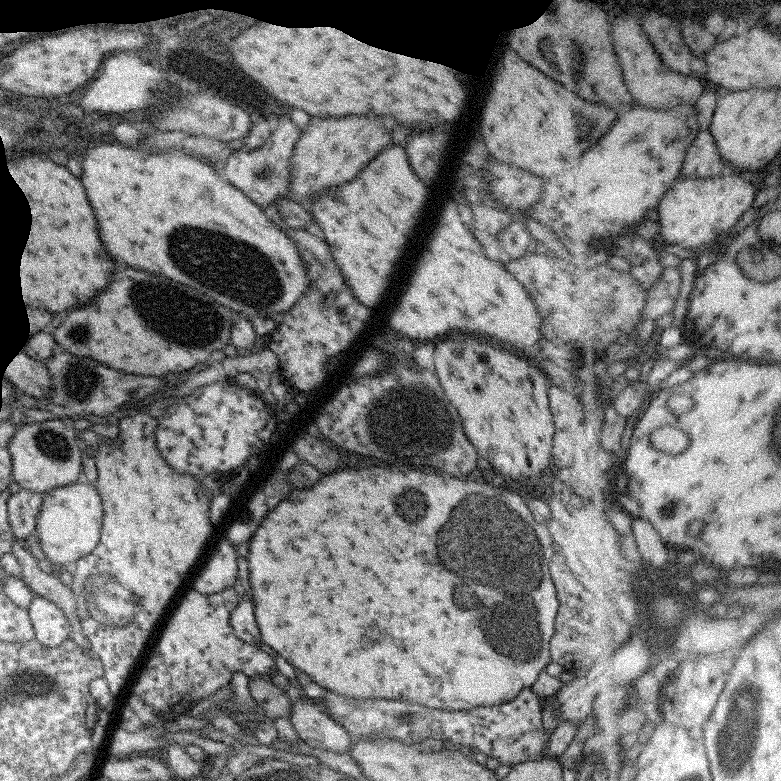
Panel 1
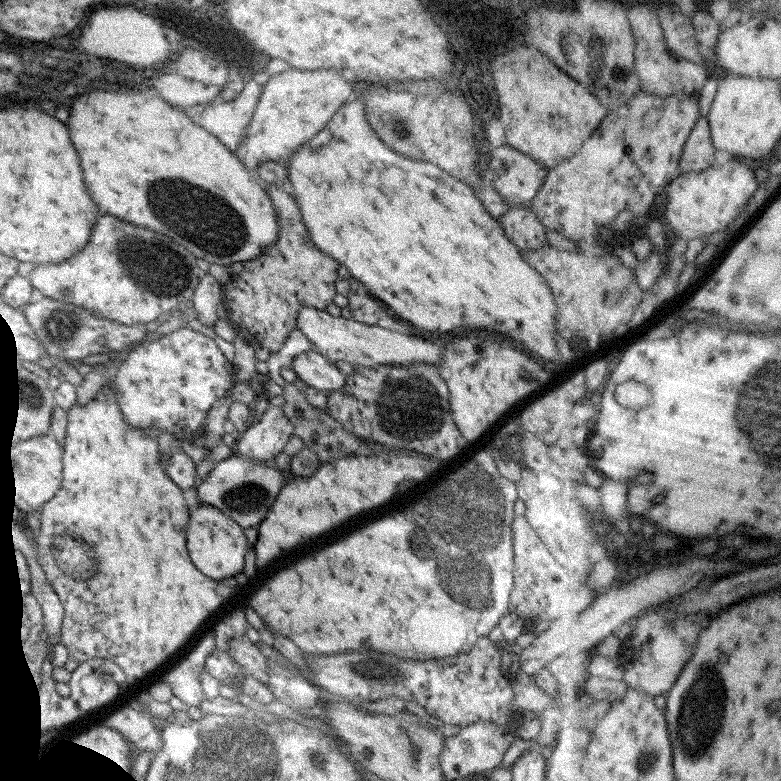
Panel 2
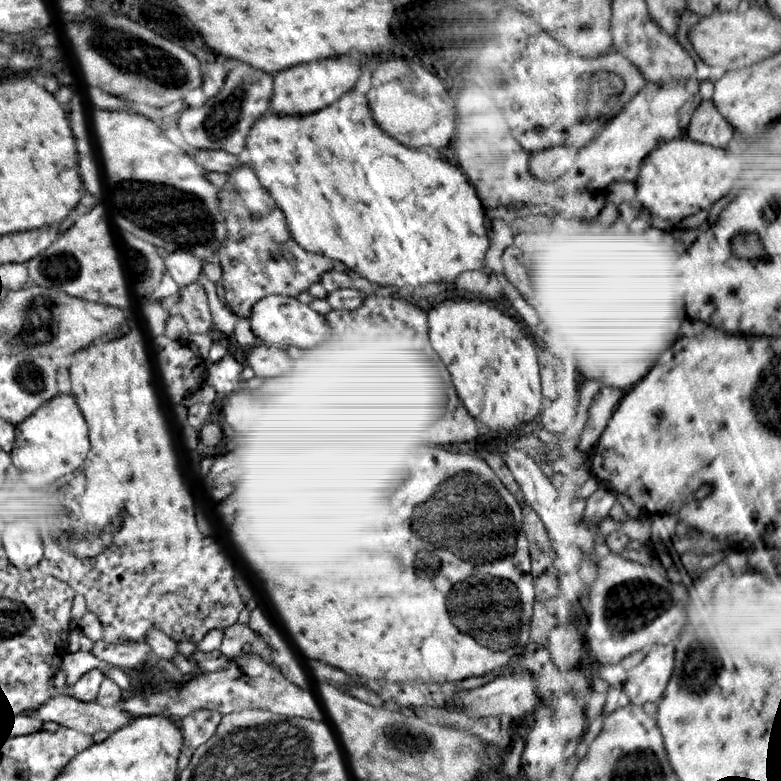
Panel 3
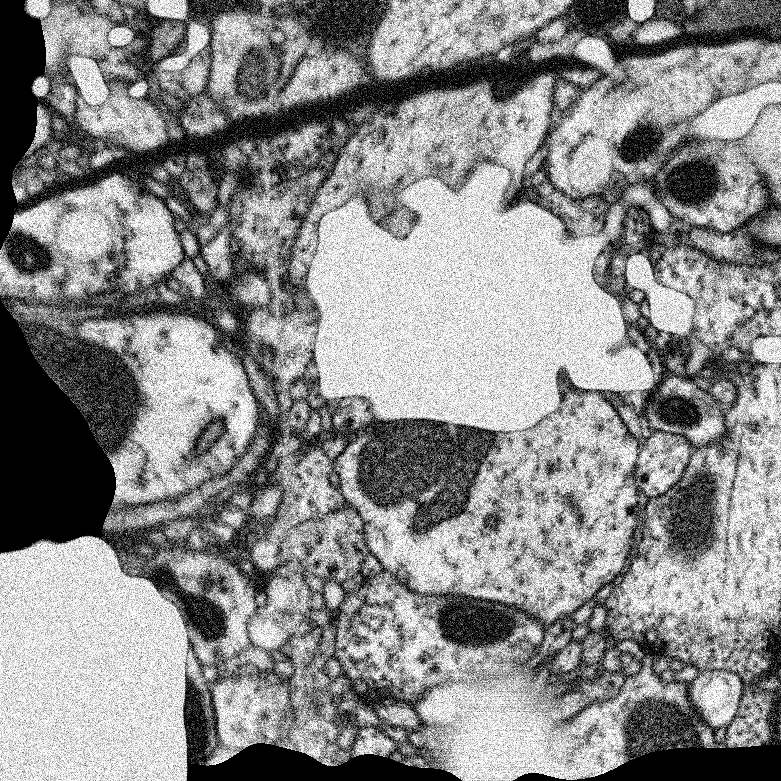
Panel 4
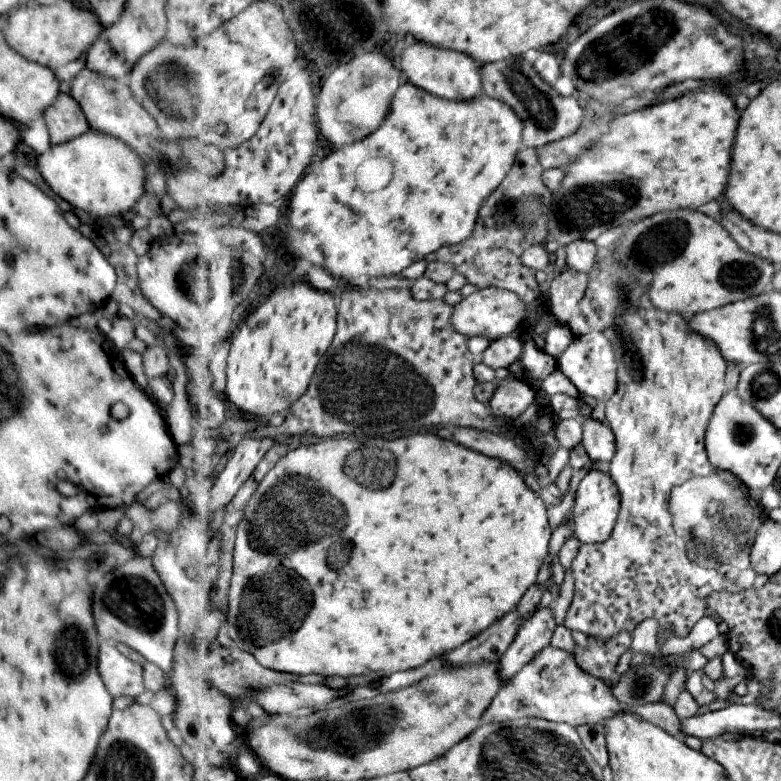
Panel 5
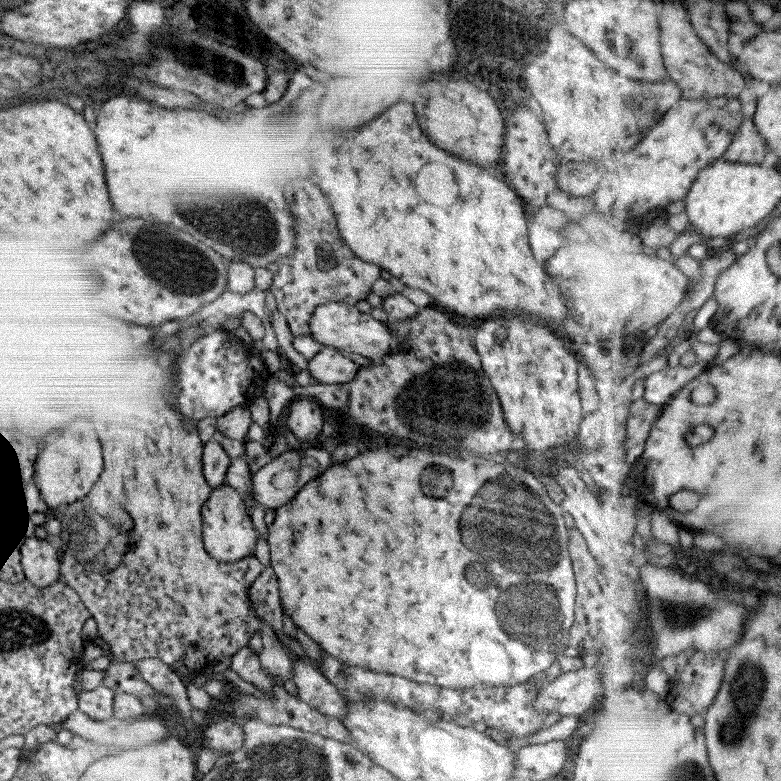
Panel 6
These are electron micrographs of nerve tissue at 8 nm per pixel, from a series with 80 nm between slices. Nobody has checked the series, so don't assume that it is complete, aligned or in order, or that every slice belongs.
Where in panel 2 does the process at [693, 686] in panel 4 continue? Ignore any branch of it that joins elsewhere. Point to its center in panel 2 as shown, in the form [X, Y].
[138, 728]

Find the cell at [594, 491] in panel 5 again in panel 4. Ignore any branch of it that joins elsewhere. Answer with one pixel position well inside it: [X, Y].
[660, 465]

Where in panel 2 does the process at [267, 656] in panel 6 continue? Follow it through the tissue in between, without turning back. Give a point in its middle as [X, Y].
[248, 658]

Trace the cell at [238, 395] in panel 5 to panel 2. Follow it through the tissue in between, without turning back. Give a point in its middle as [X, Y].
[499, 400]

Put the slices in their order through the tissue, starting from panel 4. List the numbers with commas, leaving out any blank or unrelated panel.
4, 2, 1, 6, 3, 5

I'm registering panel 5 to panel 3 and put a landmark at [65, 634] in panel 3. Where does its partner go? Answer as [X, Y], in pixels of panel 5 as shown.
[731, 640]

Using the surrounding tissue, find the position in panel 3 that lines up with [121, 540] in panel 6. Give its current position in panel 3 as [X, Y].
[106, 523]

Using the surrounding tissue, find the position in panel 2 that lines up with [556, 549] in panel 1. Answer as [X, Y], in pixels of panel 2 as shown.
[523, 504]

